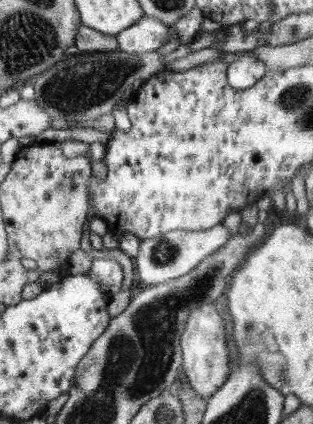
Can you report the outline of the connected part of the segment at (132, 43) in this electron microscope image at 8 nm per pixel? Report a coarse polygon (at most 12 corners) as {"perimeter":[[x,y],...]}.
{"perimeter":[[142,16],[116,36],[118,50],[156,52],[168,26]]}

